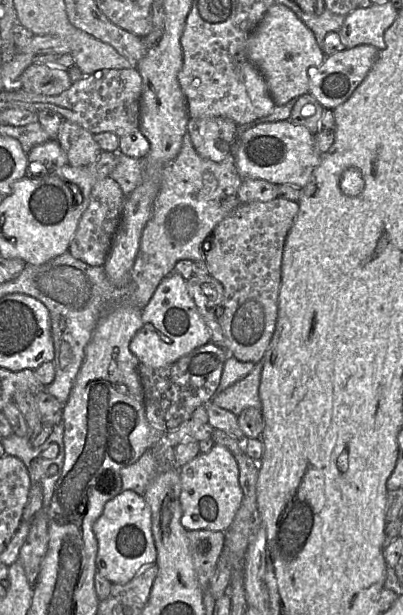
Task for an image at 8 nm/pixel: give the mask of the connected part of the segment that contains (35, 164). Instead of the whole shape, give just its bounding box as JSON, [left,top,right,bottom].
[26,139,67,177]

